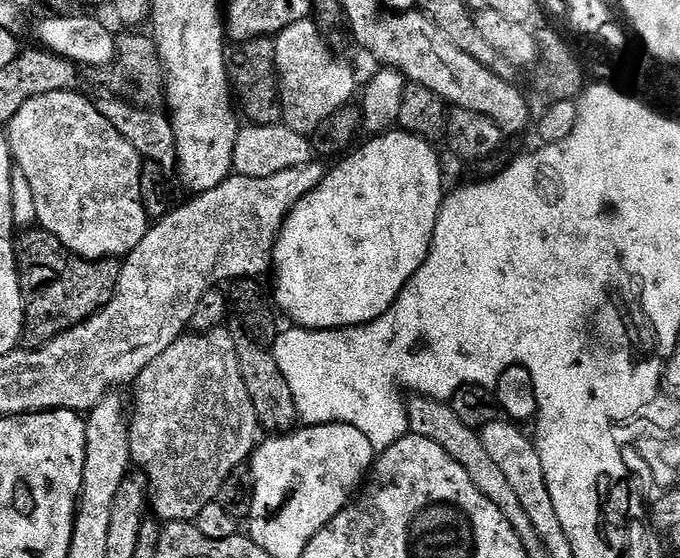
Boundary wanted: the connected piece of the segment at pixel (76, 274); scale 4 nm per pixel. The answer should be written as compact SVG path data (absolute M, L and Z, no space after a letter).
M39 226L21 231L16 240L16 268L20 272L20 289L24 295L23 343L28 348L40 348L58 338L58 334L89 320L95 312L101 312L114 298L120 277L120 265L121 261L116 258L87 260L75 256L70 249L62 246L62 242L58 242L58 238L54 238L54 234Z

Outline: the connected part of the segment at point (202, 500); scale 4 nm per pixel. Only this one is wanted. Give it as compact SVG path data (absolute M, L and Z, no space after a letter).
M221 326L210 329L208 332L192 332L179 336L173 344L166 346L166 350L162 350L162 354L158 354L158 358L154 358L154 362L150 362L150 366L146 366L146 370L142 370L142 374L134 381L136 405L131 405L131 424L129 426L132 464L144 473L147 487L150 489L150 508L153 508L157 512L153 513L164 522L195 521L196 516L202 514L206 505L213 503L219 497L228 475L236 468L241 467L255 452L258 437L261 435L259 432L262 432L261 422L256 417L254 410L254 402L250 402L250 390L246 390L246 382L240 369L240 358L236 353L236 336L233 333L228 333L226 329L227 327Z

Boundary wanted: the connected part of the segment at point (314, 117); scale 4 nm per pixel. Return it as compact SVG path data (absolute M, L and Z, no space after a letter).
M309 18L302 22L294 22L294 26L286 26L286 30L276 33L276 75L280 82L280 101L284 107L283 123L295 132L312 134L319 129L321 124L325 124L339 108L345 107L352 95L357 95L356 76L352 73L352 68L344 60L339 60L332 53L332 48L328 45L326 37L320 33L321 25L315 19Z

